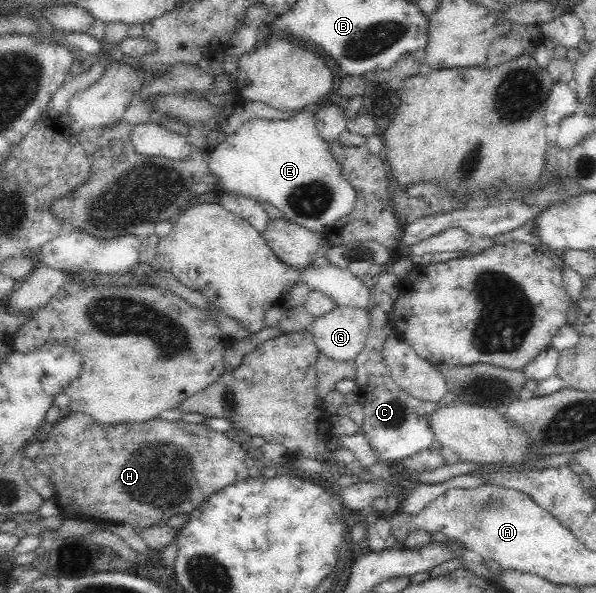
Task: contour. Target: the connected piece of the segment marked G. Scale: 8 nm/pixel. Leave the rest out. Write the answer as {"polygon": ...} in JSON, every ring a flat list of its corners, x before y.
{"polygon":[[337,306,331,313,315,318,309,330,319,353,335,361,353,361,363,351,370,332,369,311]]}

